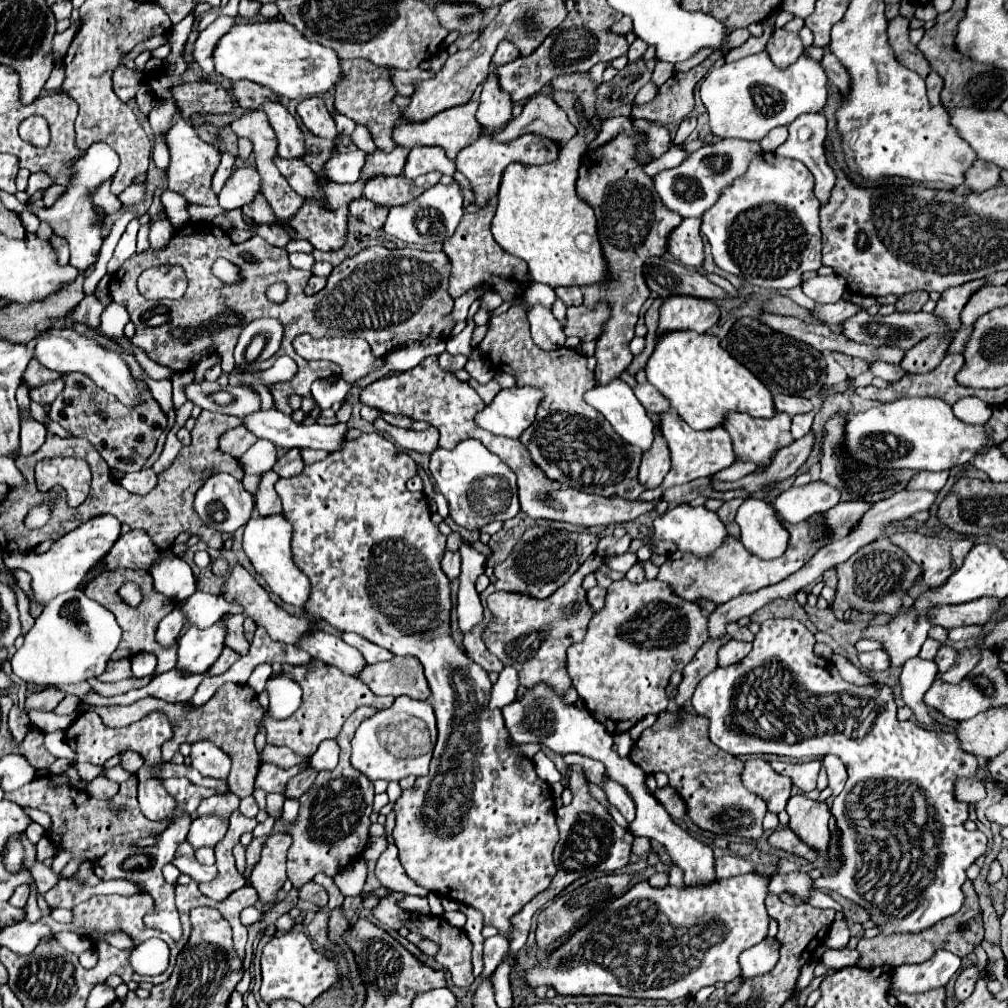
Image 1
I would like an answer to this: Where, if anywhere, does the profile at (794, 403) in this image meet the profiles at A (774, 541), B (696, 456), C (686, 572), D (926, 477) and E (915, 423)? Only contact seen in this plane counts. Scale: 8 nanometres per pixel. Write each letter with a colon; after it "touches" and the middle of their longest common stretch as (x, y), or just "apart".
A: apart
B: apart
C: apart
D: apart
E: apart

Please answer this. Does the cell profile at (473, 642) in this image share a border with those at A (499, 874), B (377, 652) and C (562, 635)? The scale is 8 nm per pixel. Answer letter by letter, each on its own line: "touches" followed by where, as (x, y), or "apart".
A: touches (473, 660)
B: apart
C: touches (488, 649)

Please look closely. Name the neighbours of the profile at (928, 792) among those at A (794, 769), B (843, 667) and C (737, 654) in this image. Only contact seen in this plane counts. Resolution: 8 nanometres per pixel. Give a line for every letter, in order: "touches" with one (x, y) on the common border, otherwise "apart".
A: touches (808, 760)
B: touches (847, 680)
C: touches (738, 661)

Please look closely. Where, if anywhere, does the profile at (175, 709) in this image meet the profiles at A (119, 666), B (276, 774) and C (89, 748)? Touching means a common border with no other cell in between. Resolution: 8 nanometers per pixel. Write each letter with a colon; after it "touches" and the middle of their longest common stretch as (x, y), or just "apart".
A: apart
B: touches (255, 777)
C: touches (139, 720)

